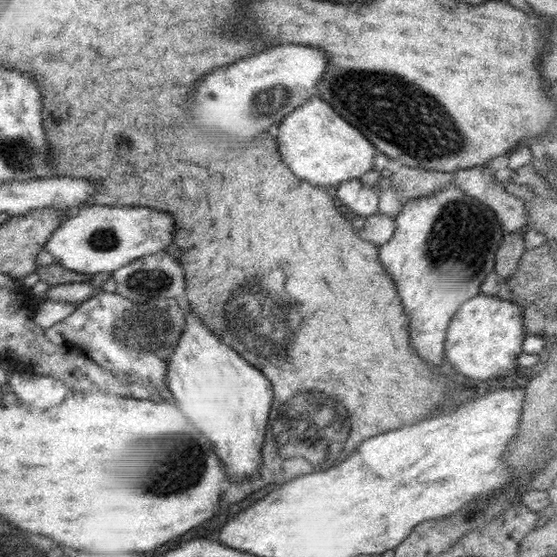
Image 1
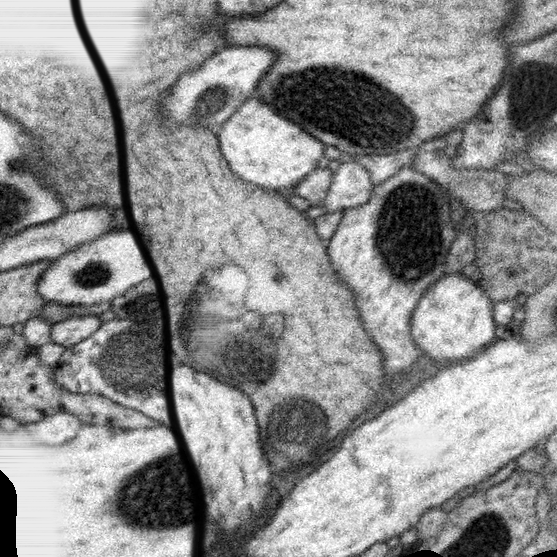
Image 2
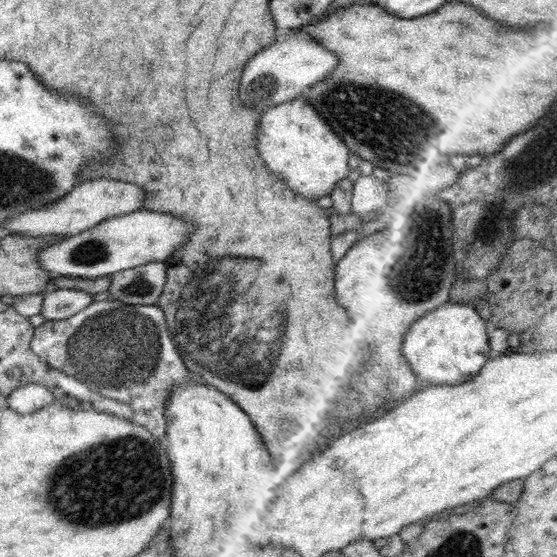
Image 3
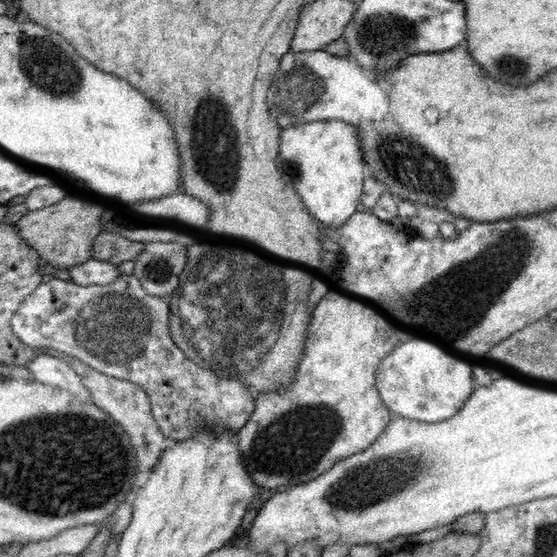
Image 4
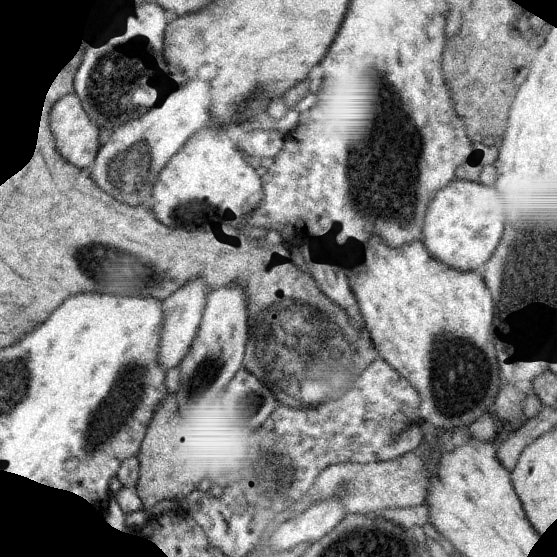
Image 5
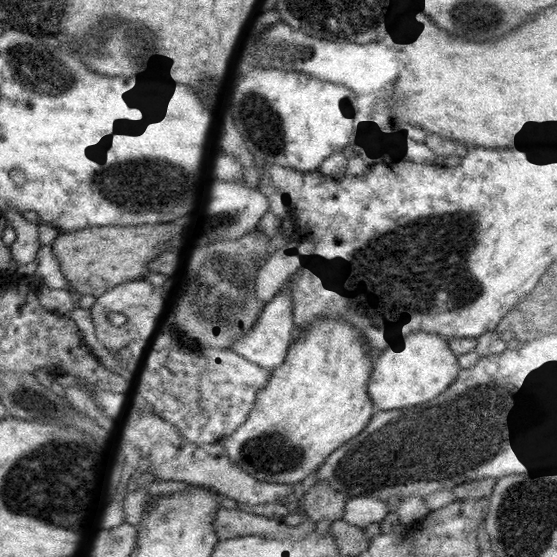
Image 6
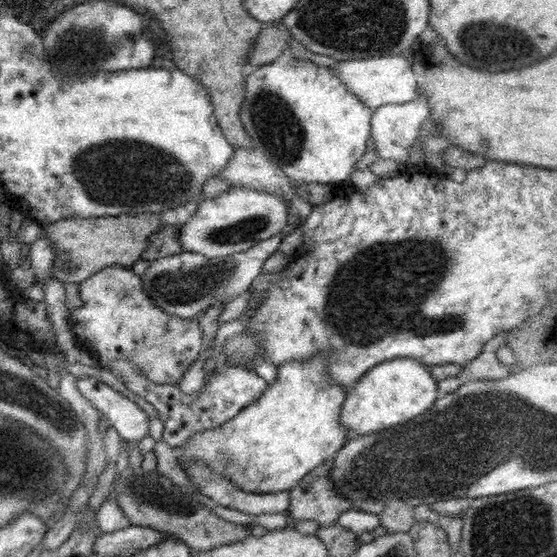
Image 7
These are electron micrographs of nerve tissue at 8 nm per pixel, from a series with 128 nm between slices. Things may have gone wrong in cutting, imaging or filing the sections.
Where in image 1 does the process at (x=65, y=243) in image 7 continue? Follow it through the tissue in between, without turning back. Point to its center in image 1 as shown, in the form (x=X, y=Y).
(x=13, y=249)

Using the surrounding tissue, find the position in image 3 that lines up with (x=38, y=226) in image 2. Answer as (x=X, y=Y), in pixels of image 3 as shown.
(x=34, y=200)

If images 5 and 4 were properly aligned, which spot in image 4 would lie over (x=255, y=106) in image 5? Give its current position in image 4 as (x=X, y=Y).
(x=415, y=175)

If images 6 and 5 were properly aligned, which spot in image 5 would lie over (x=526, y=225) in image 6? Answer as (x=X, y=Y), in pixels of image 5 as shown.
(x=405, y=61)

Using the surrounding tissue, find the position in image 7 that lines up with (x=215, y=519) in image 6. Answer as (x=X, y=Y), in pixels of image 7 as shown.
(x=203, y=526)

